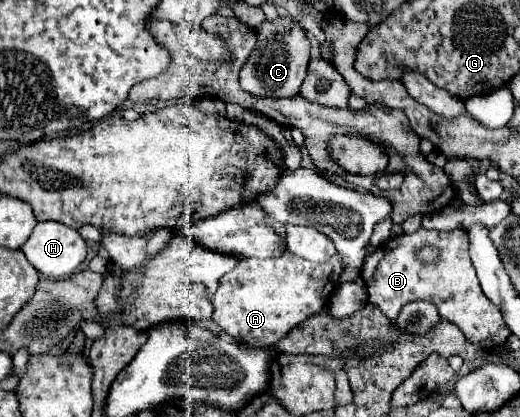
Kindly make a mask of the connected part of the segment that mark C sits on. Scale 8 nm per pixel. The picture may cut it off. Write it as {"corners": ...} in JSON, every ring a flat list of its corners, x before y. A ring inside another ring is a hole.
{"corners":[[278,17,274,21,264,21,256,29,256,45,248,57,248,61,240,69,240,85,262,97,294,97,306,77,308,61,310,61,310,39,306,31,294,17]]}

